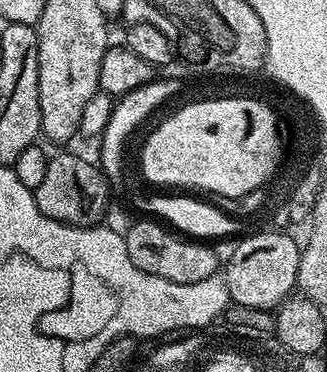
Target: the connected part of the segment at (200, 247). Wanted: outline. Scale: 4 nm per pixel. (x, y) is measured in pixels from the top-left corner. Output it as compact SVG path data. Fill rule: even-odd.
M145 220L149 221L139 221L125 229L127 257L133 259L133 263L142 273L157 275L173 283L201 283L220 272L221 257L219 261L218 255L210 249L210 244L202 240L188 239L164 227L158 220Z

